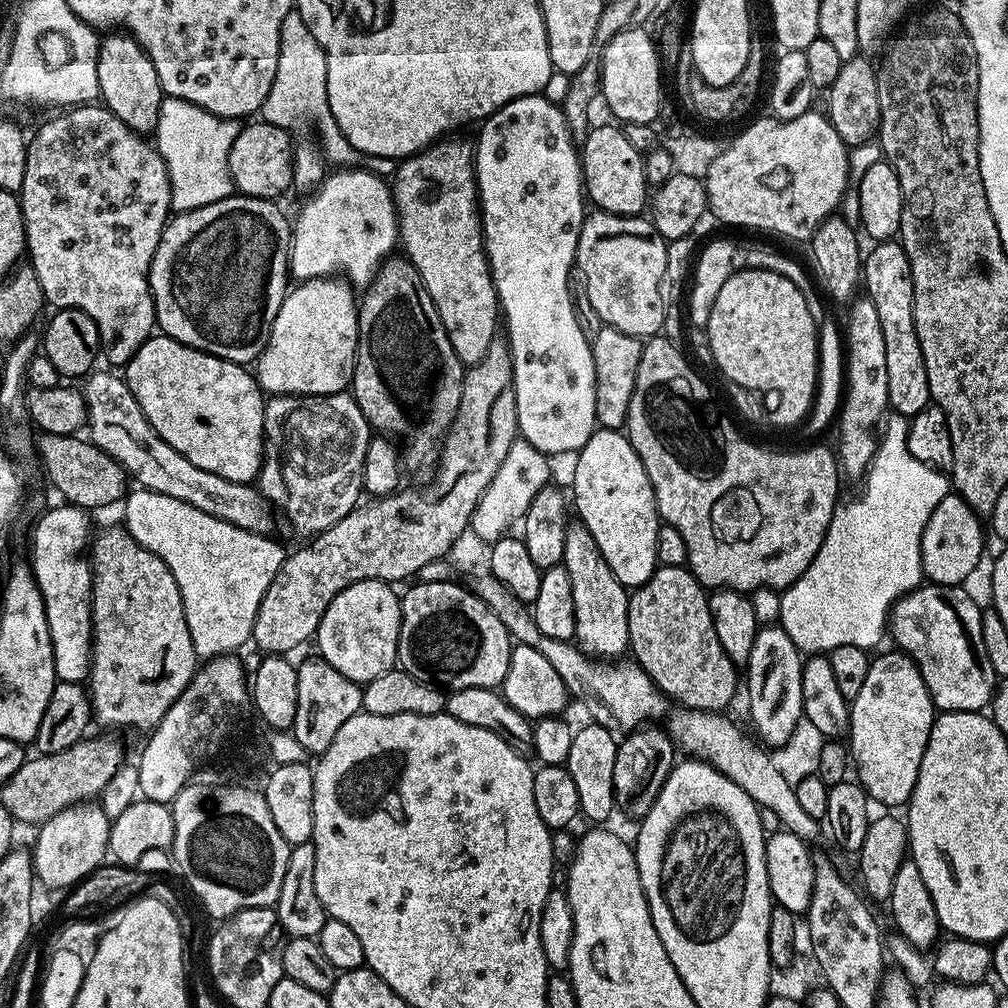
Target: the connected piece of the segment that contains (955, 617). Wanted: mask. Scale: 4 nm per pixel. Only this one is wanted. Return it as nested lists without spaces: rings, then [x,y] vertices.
[[[928,582],[897,600],[890,613],[890,636],[896,639],[895,647],[907,652],[918,666],[932,696],[932,707],[940,712],[984,712],[998,683],[990,658],[984,656],[984,612],[966,589]]]

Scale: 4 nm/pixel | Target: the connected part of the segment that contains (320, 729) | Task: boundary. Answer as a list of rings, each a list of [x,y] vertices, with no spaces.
[[[322,658],[308,660],[296,669],[298,678],[298,710],[294,714],[290,732],[309,754],[325,752],[334,742],[334,734],[342,730],[342,722],[355,716],[362,708],[362,688],[356,681],[346,678]]]

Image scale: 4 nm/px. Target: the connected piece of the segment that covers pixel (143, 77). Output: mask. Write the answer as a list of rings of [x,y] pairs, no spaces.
[[[123,35],[99,41],[100,53],[96,56],[100,83],[99,99],[103,107],[112,111],[122,122],[126,122],[126,126],[132,131],[152,134],[156,131],[158,110],[162,99],[158,74],[154,70],[154,62],[150,62],[150,58],[131,35]]]

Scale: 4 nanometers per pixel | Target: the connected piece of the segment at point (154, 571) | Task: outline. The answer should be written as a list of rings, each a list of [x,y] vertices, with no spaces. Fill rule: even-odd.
[[[119,526],[113,532],[104,532],[100,537],[93,539],[90,544],[90,567],[92,570],[92,654],[90,657],[90,699],[94,705],[95,715],[101,716],[104,720],[109,720],[112,724],[148,724],[155,726],[160,723],[160,719],[166,714],[174,702],[179,699],[186,686],[191,682],[192,676],[198,667],[198,657],[194,650],[194,642],[190,638],[190,630],[186,622],[184,613],[184,603],[182,594],[178,590],[178,582],[174,582],[174,574],[150,550],[141,546],[135,538],[129,534],[127,527]]]

